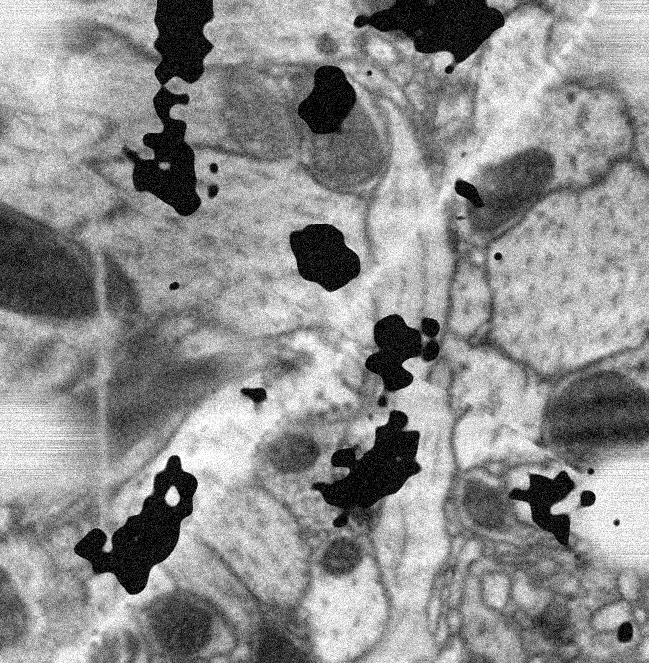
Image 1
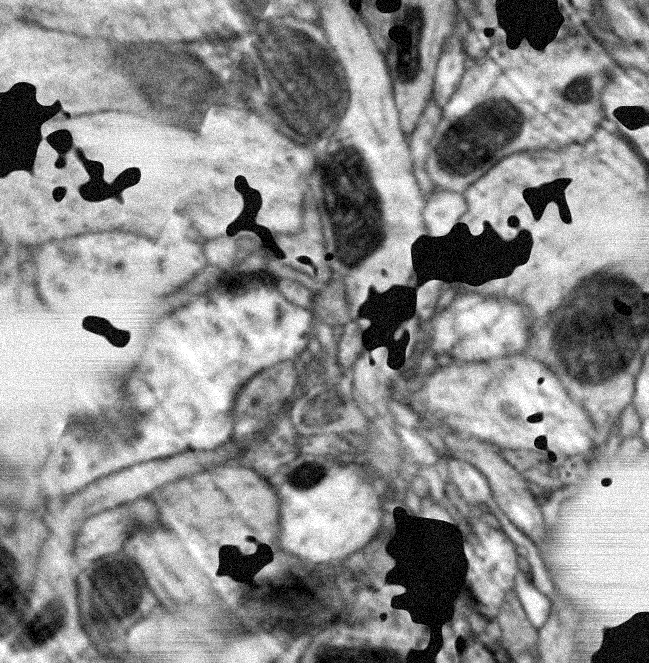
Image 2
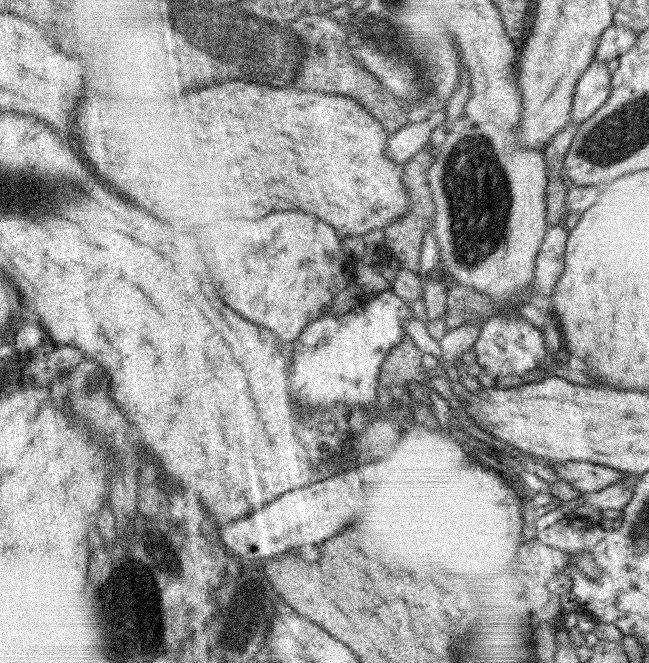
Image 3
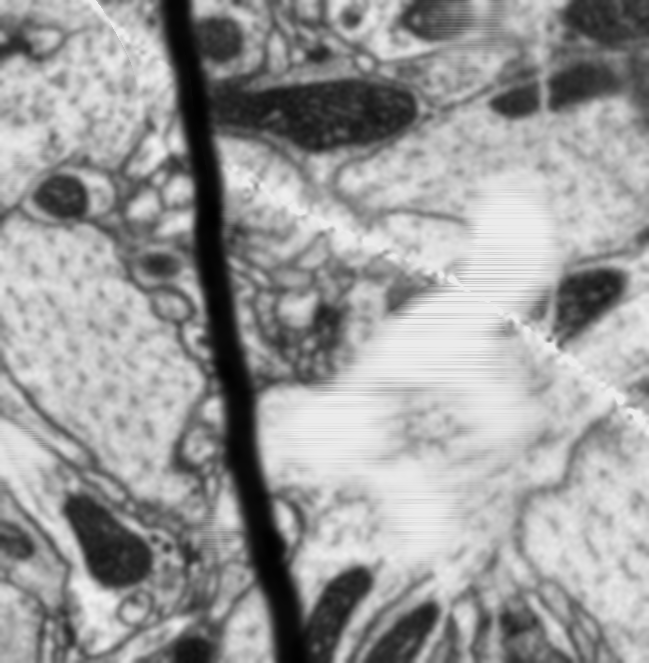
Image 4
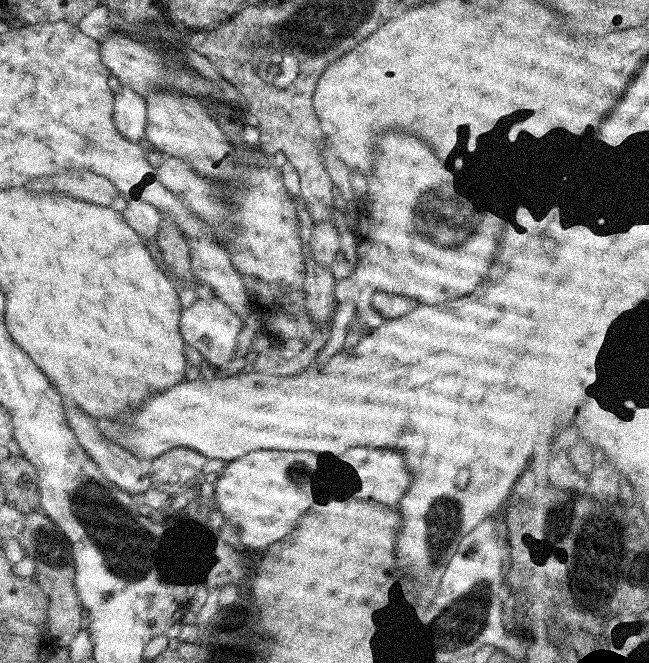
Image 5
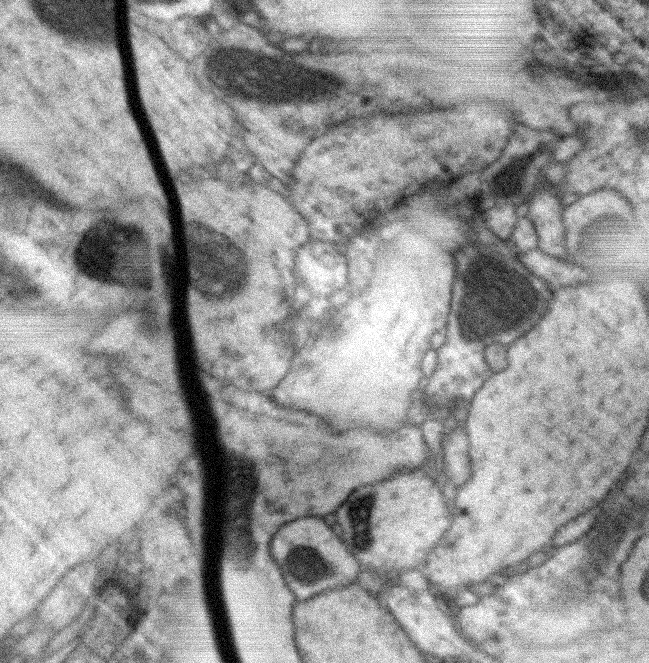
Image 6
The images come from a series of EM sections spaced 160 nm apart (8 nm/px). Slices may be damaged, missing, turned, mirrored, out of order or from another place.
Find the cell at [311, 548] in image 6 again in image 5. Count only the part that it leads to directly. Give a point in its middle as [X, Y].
[368, 475]

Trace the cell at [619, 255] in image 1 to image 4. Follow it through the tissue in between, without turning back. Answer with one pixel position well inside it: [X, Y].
[70, 330]

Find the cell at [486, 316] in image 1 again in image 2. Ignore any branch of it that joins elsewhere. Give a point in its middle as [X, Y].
[446, 207]

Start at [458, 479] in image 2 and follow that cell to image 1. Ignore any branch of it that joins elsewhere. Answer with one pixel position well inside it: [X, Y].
[497, 586]

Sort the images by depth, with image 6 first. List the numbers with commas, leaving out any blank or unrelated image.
6, 4, 5, 3, 2, 1

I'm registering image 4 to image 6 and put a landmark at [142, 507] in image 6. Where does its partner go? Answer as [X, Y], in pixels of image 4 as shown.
[518, 556]

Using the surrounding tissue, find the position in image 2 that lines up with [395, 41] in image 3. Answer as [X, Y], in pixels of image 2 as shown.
[290, 65]

